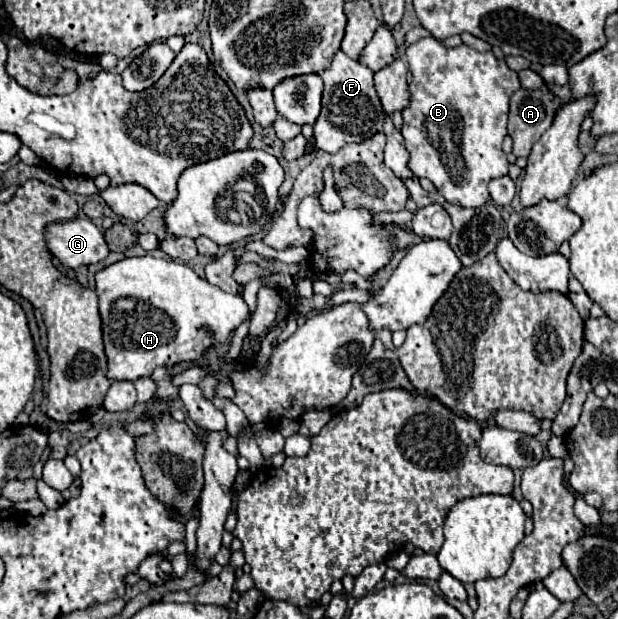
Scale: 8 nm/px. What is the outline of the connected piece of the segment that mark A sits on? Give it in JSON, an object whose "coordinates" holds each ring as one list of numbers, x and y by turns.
{"coordinates":[[518,89,510,99,508,135,514,141,514,155,528,157,532,145,552,125,558,107,546,89]]}

